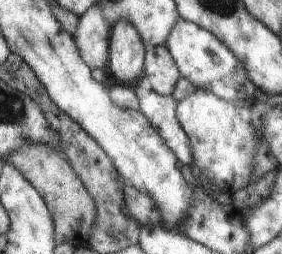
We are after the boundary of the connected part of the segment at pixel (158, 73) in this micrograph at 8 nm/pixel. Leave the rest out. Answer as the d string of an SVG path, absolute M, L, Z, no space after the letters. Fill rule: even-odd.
M165 46L147 48L145 54L145 78L151 84L151 92L171 96L179 78L183 78Z

